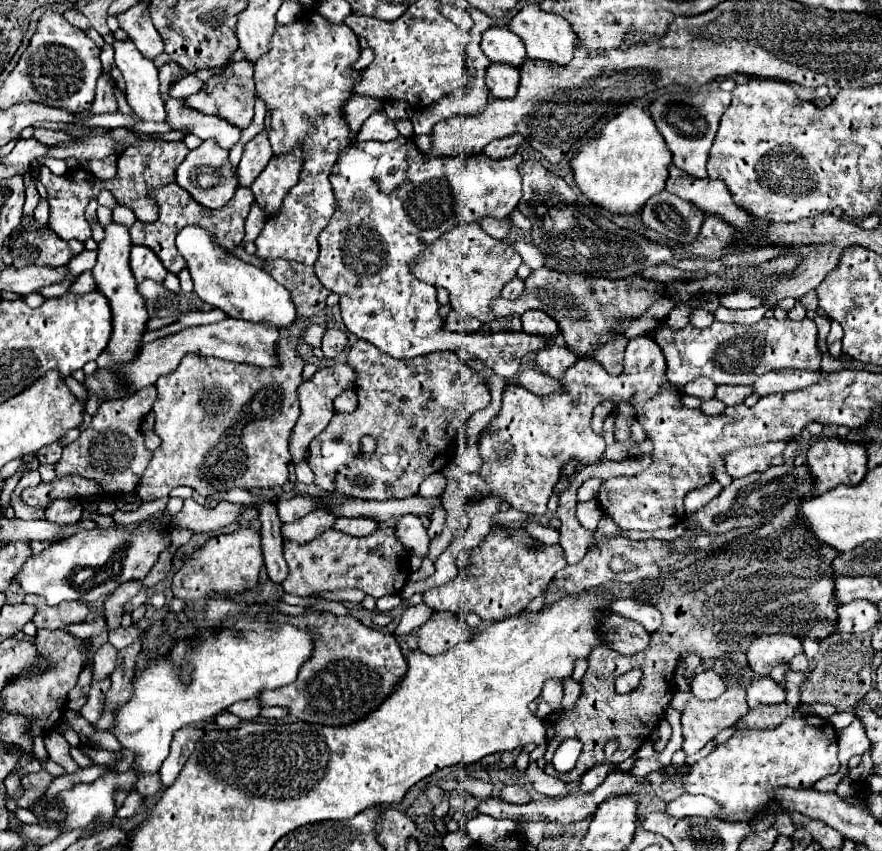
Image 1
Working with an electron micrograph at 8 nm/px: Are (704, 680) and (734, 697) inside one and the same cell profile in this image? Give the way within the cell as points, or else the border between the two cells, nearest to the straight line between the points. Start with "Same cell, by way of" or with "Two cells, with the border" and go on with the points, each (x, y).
Two cells, with the border (694, 697), (705, 701), (716, 700), (718, 696), (721, 696), (727, 690), (727, 687)

